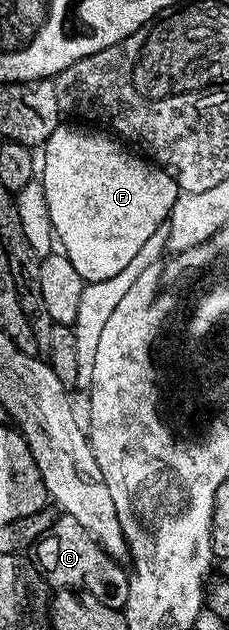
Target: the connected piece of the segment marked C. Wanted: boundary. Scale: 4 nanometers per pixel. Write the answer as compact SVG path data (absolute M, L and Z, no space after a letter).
M61 513L48 533L36 543L35 554L35 561L49 587L79 590L102 600L102 604L110 608L123 611L130 592L129 571L125 567L123 570L120 567L123 565L117 559L108 557L108 553L92 539L90 532L86 532L86 528L74 520L74 516Z

